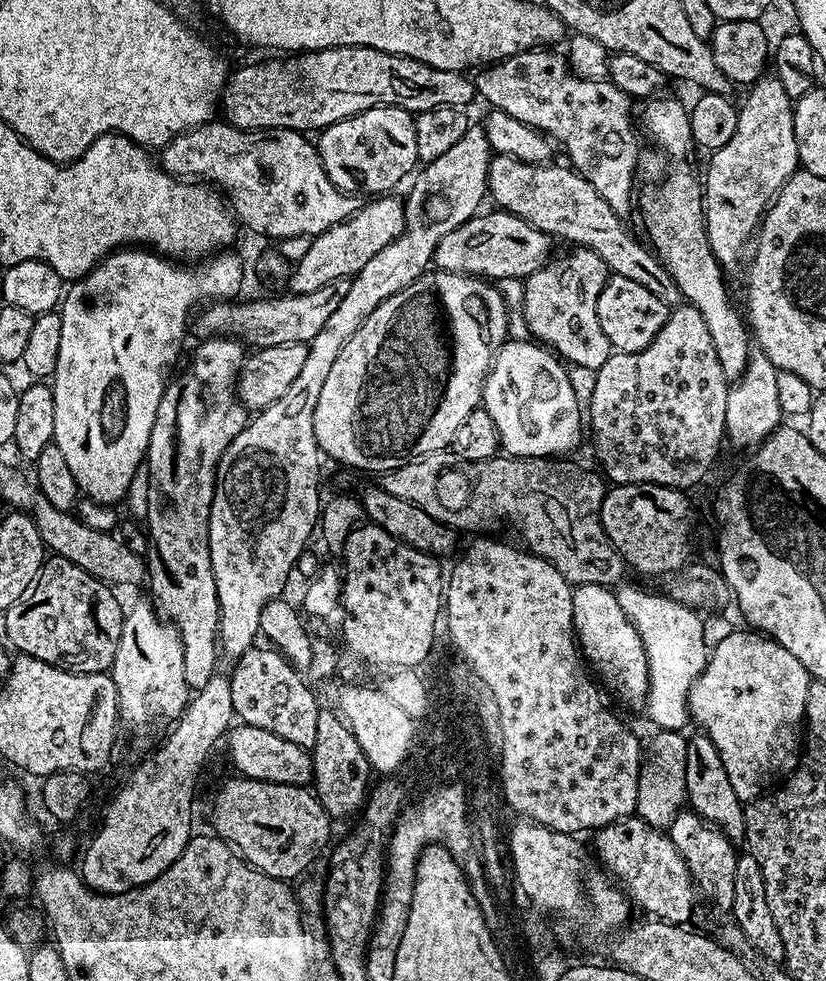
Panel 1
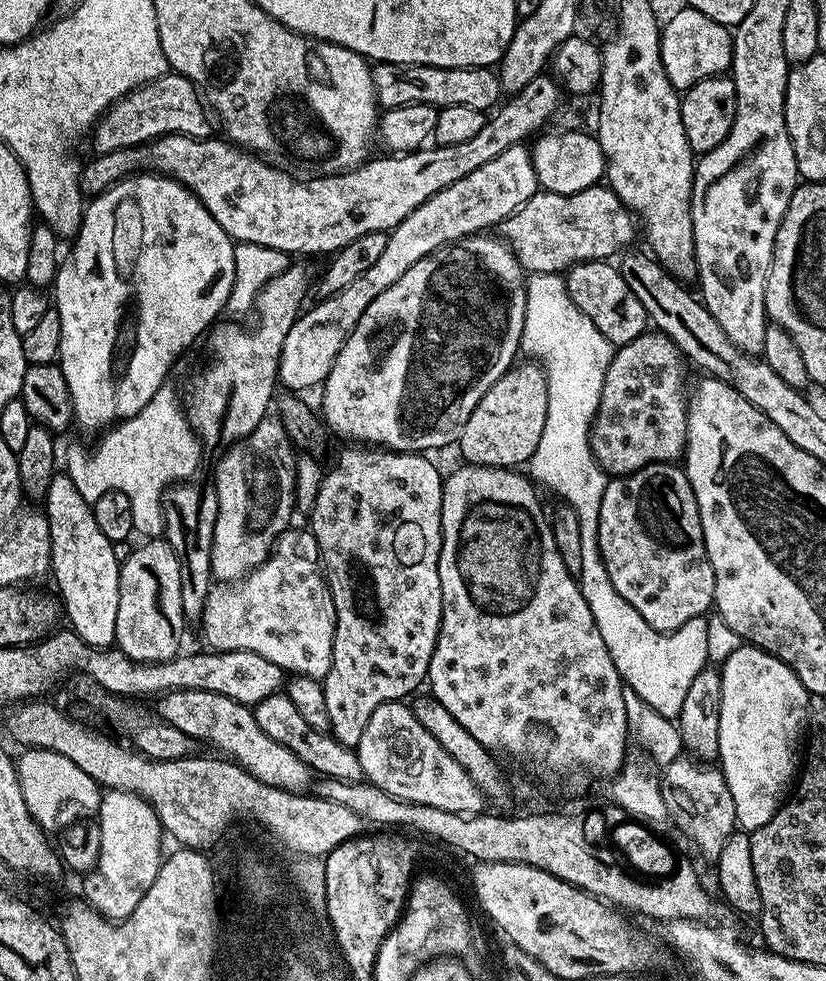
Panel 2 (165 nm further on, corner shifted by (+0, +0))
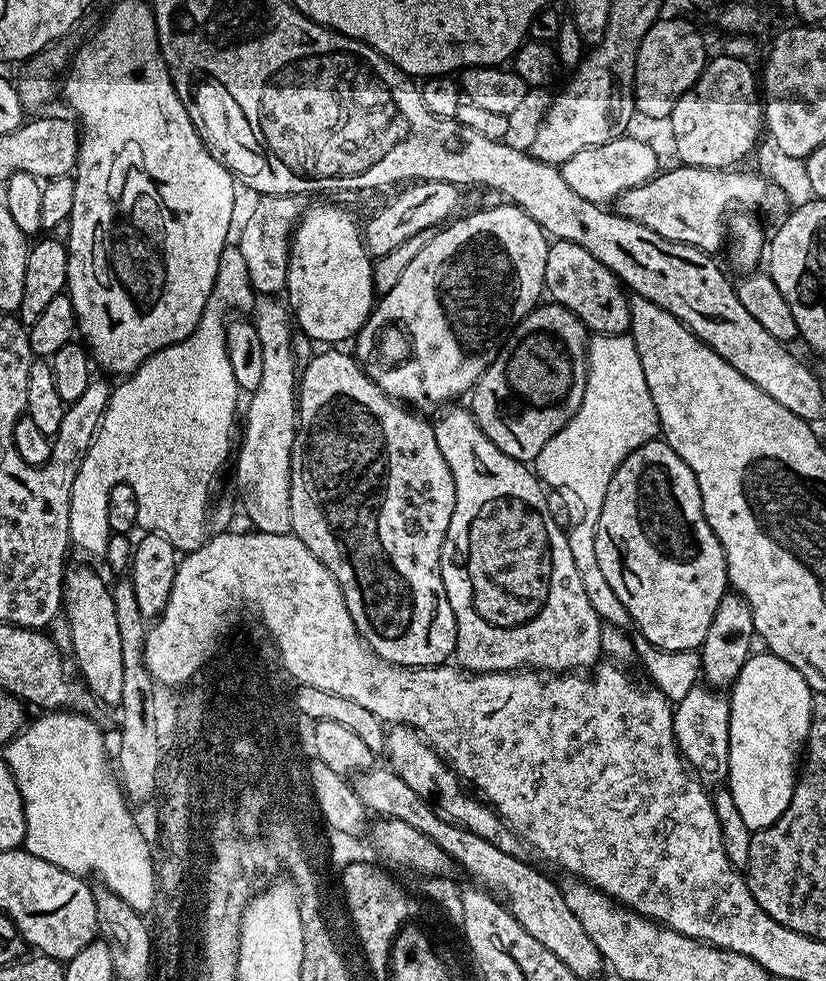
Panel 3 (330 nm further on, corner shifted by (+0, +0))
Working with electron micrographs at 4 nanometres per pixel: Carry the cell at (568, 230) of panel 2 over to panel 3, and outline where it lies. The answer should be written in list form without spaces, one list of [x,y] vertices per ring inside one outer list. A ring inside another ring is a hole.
[[[675,167],[669,172],[661,171],[642,186],[634,186],[617,196],[614,211],[630,222],[646,226],[646,230],[654,230],[654,234],[662,234],[662,238],[670,238],[670,242],[709,254],[716,254],[719,248],[721,251],[725,247],[726,225],[733,210],[759,210],[765,217],[775,218],[783,217],[789,211],[790,204],[784,201],[783,190],[756,172]]]

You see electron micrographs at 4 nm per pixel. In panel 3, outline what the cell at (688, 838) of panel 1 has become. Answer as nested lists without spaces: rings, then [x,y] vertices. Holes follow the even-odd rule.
[[[697,686],[686,698],[675,701],[672,721],[674,738],[684,763],[705,786],[720,786],[727,781],[730,766],[730,706],[723,691]]]

